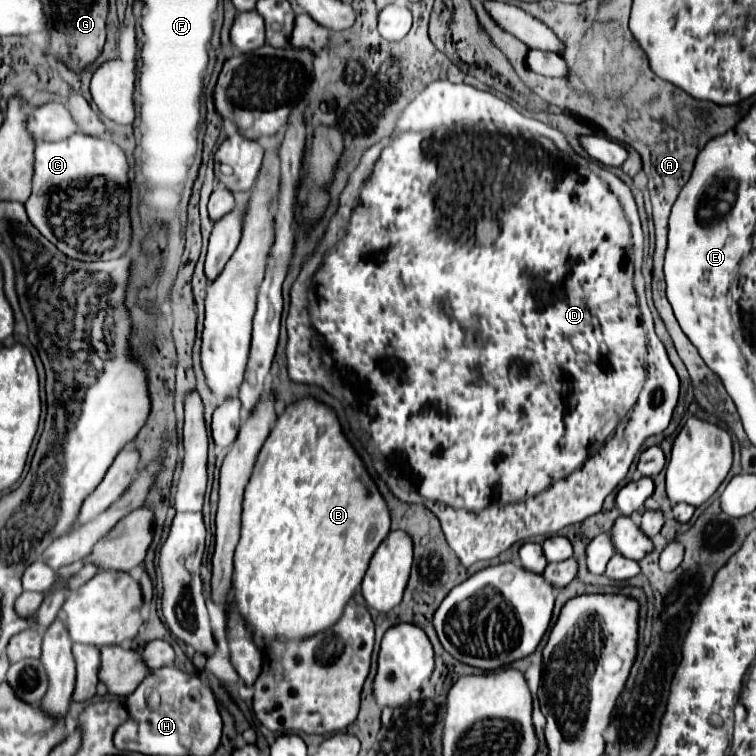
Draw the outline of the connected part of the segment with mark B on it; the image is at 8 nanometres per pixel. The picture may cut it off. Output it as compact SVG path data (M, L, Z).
M304 397L304 399L288 405L284 409L284 413L278 417L272 433L268 435L268 439L258 455L258 463L254 467L250 483L246 487L244 509L242 509L242 531L240 531L240 541L238 541L236 553L234 553L234 581L232 581L234 603L236 603L236 609L244 615L248 627L252 629L254 641L258 643L258 647L262 649L264 643L268 643L268 639L276 639L276 637L278 639L304 639L308 635L314 635L316 631L324 631L324 629L332 627L332 623L336 623L336 619L340 619L352 593L360 587L362 577L368 569L368 563L370 563L378 543L384 541L384 537L388 533L390 533L388 505L386 505L382 493L378 491L376 481L366 471L364 461L360 459L360 455L354 451L354 447L346 439L336 411L330 409L328 405L320 403L314 397Z

